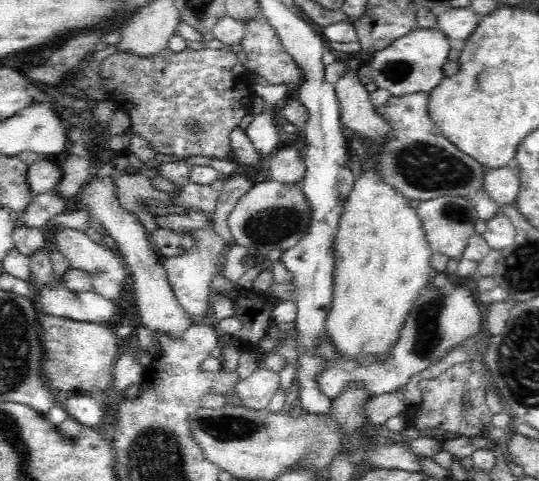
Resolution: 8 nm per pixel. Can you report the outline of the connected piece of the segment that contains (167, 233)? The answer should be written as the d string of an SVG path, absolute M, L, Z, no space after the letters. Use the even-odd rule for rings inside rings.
M159 227L150 234L150 240L160 256L171 259L194 249L196 238L192 233L194 230L180 234L172 229Z

